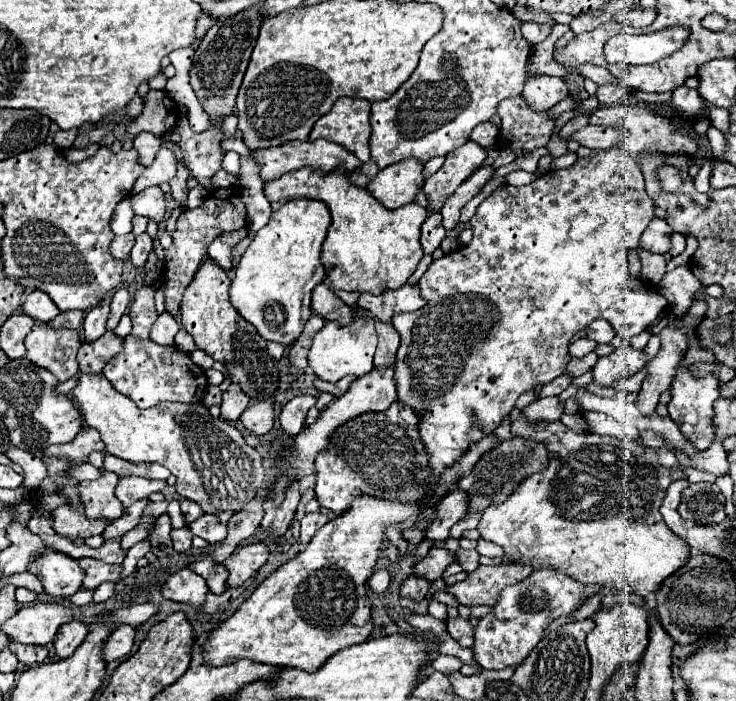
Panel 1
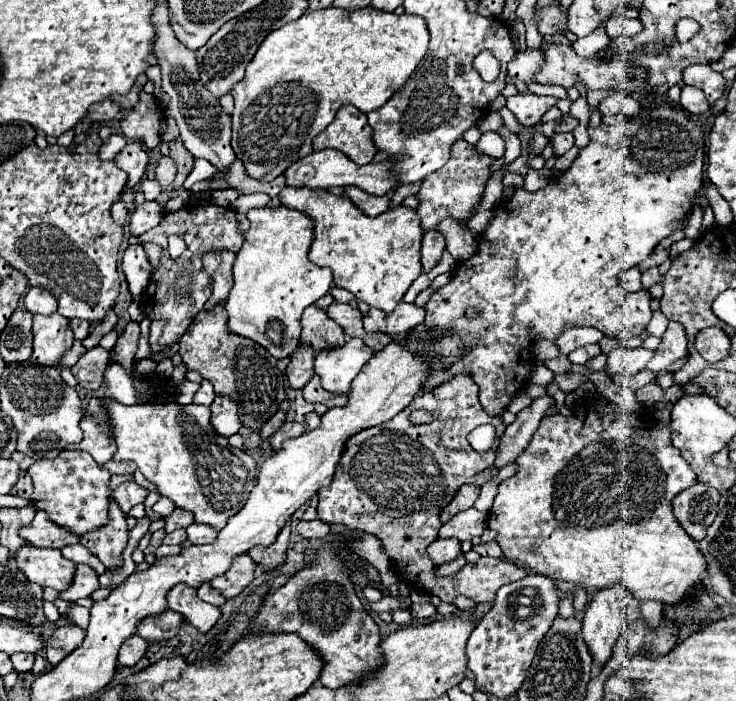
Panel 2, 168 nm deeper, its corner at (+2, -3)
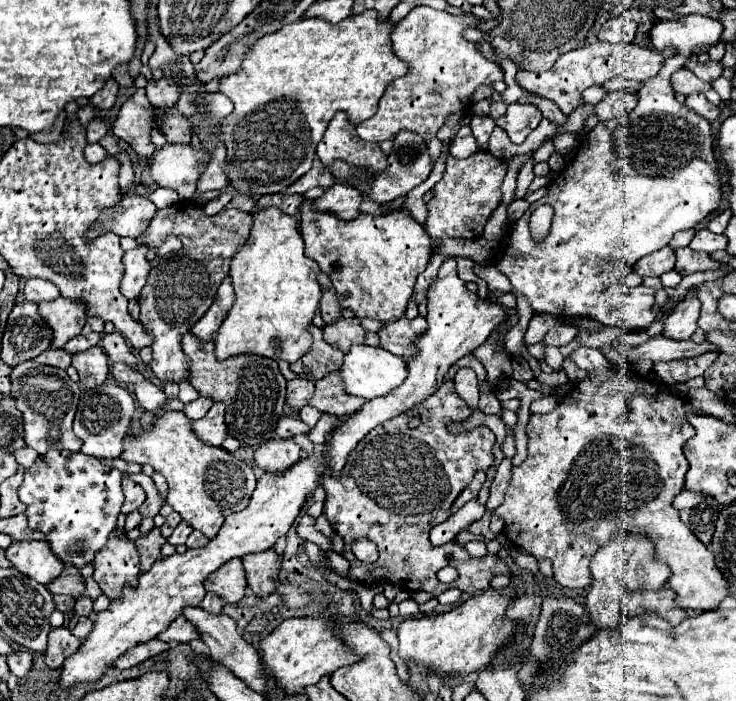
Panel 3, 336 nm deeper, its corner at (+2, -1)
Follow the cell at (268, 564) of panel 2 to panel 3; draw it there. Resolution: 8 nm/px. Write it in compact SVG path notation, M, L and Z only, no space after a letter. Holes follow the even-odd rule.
M274 548L260 552L260 554L248 554L242 558L248 586L256 596L268 596L276 590L278 574L280 574L280 556Z

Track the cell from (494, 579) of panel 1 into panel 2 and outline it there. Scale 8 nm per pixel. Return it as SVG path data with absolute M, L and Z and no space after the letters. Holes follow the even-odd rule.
M458 374L452 380L444 382L442 386L434 388L432 392L424 392L418 398L414 398L414 402L410 406L406 406L400 414L396 414L390 422L362 430L346 442L346 450L340 458L340 464L336 468L336 476L334 476L332 484L318 492L318 496L320 496L318 518L326 524L344 524L350 530L368 532L368 534L376 536L382 544L388 544L384 548L384 552L390 558L392 572L398 574L400 582L408 582L426 594L434 594L442 602L452 602L456 596L462 596L462 594L468 596L470 600L474 600L476 604L490 602L490 600L494 600L500 586L524 578L526 576L524 568L508 562L506 558L486 556L481 557L476 564L466 564L466 568L454 576L436 576L434 574L436 566L428 558L426 548L430 546L432 540L436 540L438 528L442 526L440 512L452 502L458 488L462 484L470 484L478 472L494 466L496 450L500 444L500 434L504 432L504 428L506 428L506 424L502 422L502 416L488 416L486 410L480 406L478 386L472 382L472 376ZM418 408L432 412L436 416L436 420L426 426L410 424L408 416L412 410L418 410ZM480 424L492 424L496 428L494 448L488 452L482 452L482 454L476 452L466 440L466 436Z

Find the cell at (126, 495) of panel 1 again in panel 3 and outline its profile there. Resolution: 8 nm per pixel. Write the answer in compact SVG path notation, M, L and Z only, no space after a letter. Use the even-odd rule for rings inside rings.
M130 478L122 480L122 490L124 490L124 496L126 496L126 500L122 504L122 512L124 514L130 514L130 512L138 510L140 504L146 500L146 494L144 494L142 486L136 484L136 482L132 482Z

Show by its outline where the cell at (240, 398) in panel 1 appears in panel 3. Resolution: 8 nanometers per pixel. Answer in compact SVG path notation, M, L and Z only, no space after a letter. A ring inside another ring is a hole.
M214 402L204 418L192 422L192 430L200 436L200 440L204 440L210 446L220 446L224 438L228 436L228 428L224 422L224 410L226 410L226 404Z

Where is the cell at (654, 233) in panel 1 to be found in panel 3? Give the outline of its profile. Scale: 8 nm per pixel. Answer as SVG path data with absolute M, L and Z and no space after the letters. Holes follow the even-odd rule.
M664 246L658 252L652 252L648 256L644 256L640 262L636 262L634 270L640 276L662 276L664 272L672 270L676 264L676 254L670 246Z

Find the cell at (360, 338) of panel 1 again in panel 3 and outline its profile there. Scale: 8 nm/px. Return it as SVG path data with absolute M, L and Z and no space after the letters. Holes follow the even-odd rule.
M352 344L348 354L344 356L344 362L342 362L338 374L342 378L342 388L344 388L346 394L362 396L362 398L370 400L370 398L376 398L376 396L384 396L392 388L400 386L408 372L406 372L406 364L400 356L394 356L394 354L390 354L388 350L384 350L380 346Z

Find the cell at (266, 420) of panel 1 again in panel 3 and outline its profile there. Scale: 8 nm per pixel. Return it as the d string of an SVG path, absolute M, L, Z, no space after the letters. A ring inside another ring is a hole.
M282 416L278 420L278 426L276 426L276 436L278 438L292 438L292 436L308 432L308 430L310 430L308 424L304 424L302 420L292 418L292 416Z

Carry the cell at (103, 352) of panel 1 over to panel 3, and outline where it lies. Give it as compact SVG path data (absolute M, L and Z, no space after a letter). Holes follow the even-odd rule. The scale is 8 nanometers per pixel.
M94 346L86 352L74 354L74 368L80 376L82 386L86 388L96 388L104 384L108 376L108 356L100 346Z

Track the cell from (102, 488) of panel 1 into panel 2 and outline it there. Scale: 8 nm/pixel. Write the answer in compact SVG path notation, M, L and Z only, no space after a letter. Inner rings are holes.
M110 502L110 522L108 526L96 530L94 534L84 534L80 540L82 546L86 546L96 558L106 566L106 570L118 570L122 568L122 552L128 544L128 526L126 526L126 514L116 506L116 502Z

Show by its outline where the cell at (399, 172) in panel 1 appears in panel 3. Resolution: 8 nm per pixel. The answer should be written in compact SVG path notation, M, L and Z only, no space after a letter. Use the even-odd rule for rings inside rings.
M336 182L334 186L330 186L316 200L316 208L322 210L322 212L334 212L342 220L354 220L354 218L358 218L362 214L358 210L360 202L362 202L362 192L360 190L356 190L354 186Z

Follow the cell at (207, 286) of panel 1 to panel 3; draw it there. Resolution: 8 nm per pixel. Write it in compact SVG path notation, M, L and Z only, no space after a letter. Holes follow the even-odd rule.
M192 332L182 336L182 350L190 358L190 384L200 392L200 396L210 396L212 400L226 404L226 426L230 436L238 438L242 446L254 448L264 440L274 438L276 422L286 404L286 378L280 374L276 360L256 354L238 354L218 360L214 354L214 342L198 340Z

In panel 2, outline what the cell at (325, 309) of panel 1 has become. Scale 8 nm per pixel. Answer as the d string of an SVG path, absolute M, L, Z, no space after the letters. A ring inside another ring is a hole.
M308 306L302 314L302 334L300 346L308 346L314 354L330 350L334 346L344 346L346 334L340 330L336 322L328 318L328 314L316 306Z

